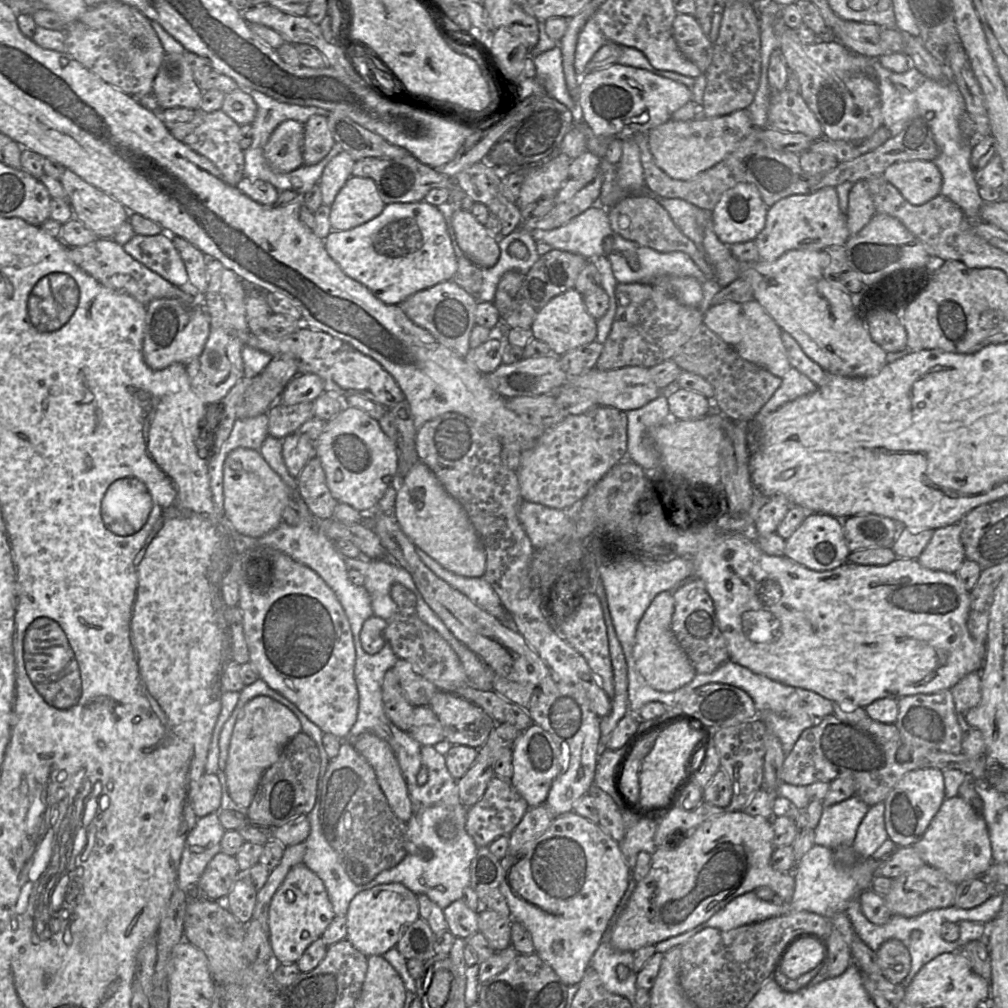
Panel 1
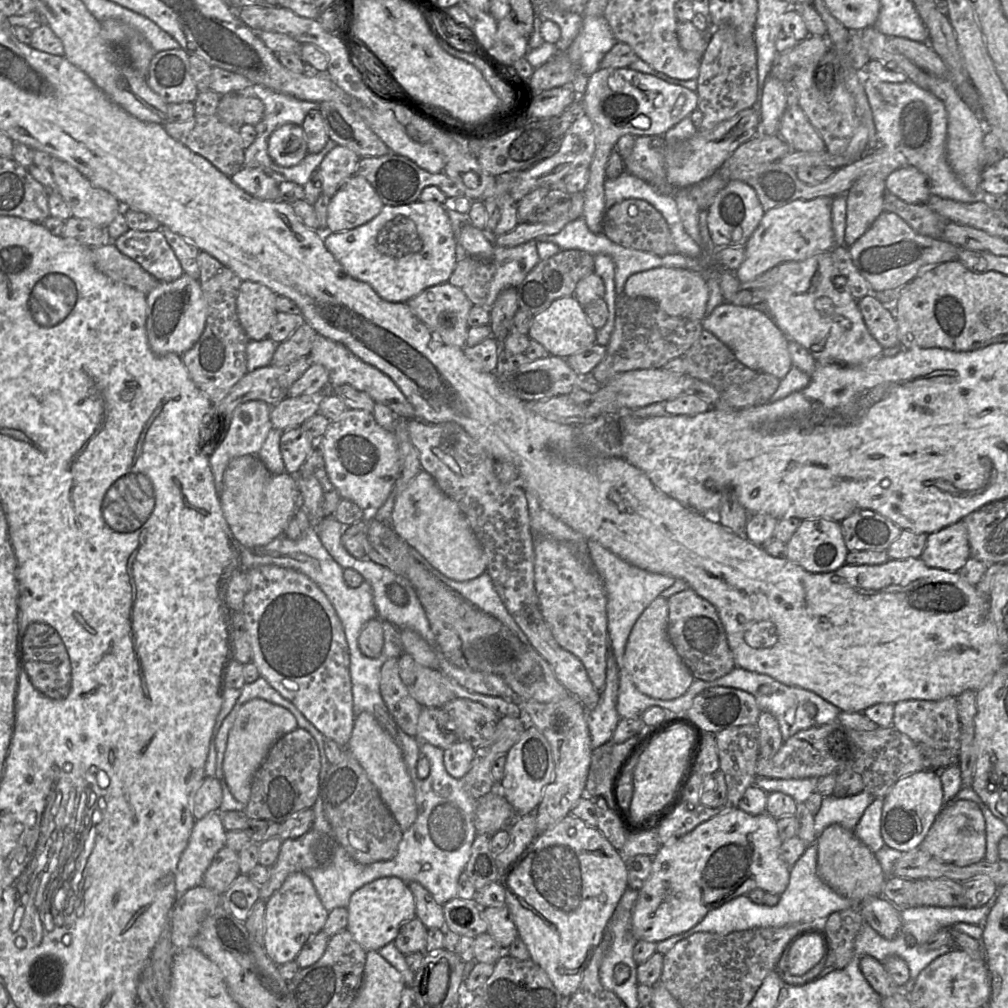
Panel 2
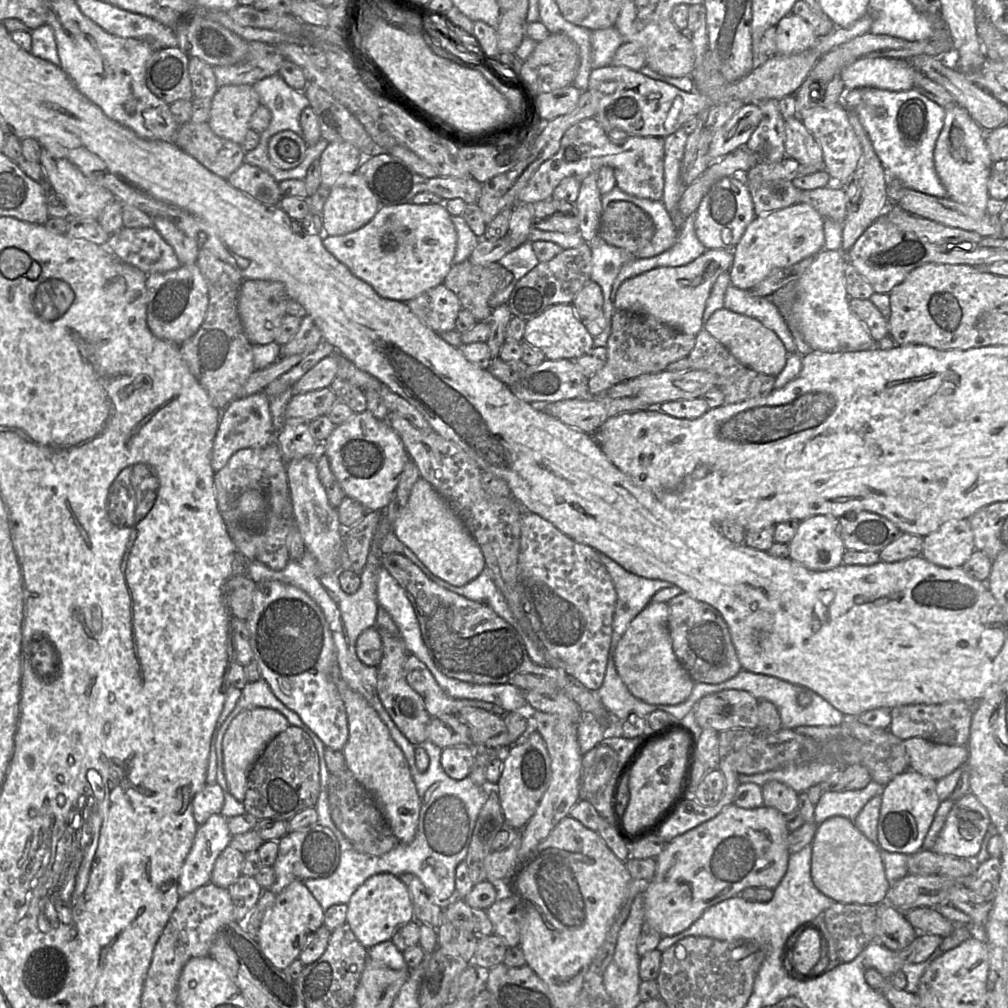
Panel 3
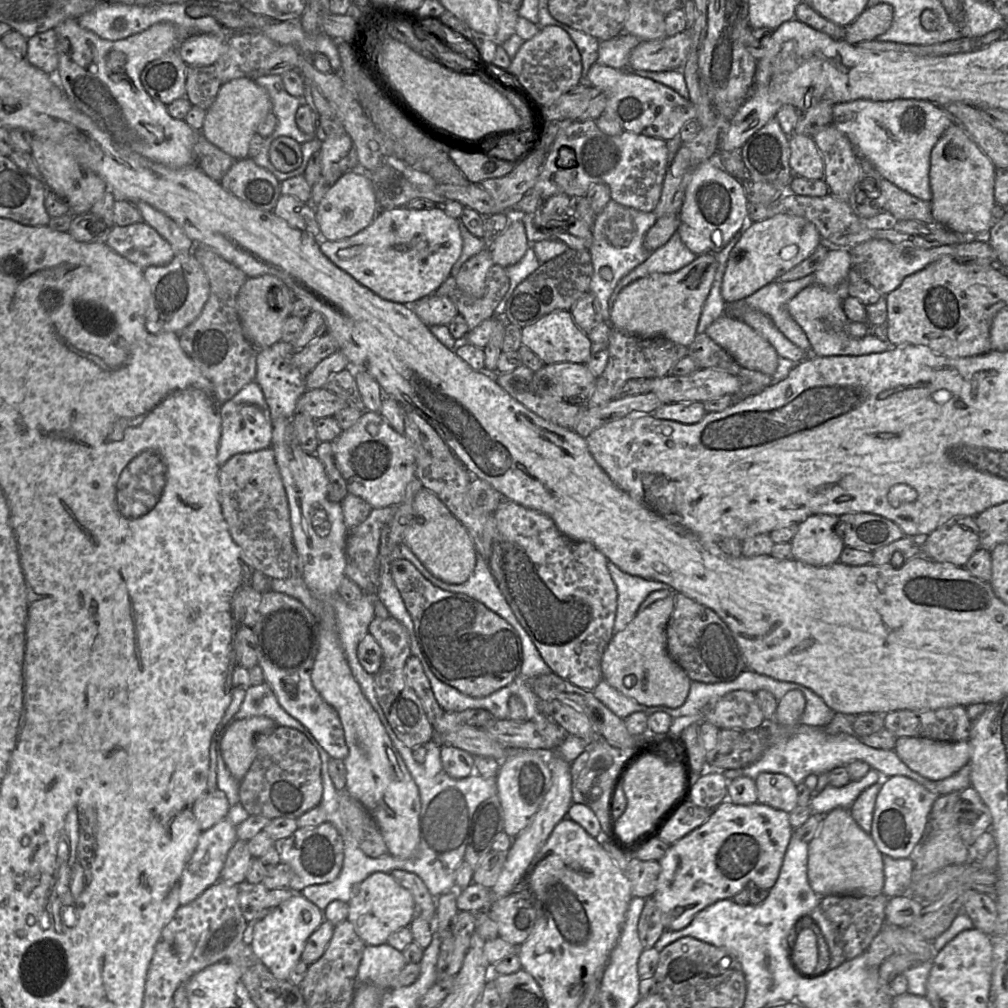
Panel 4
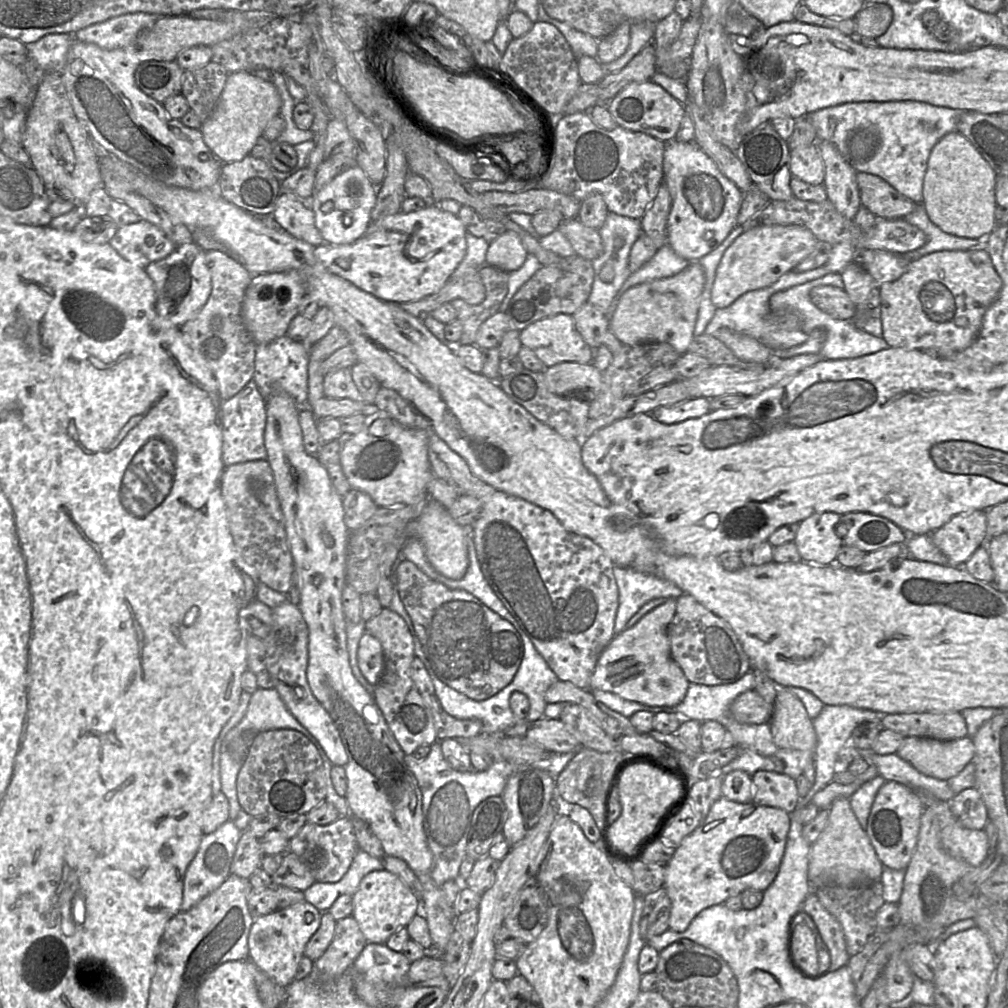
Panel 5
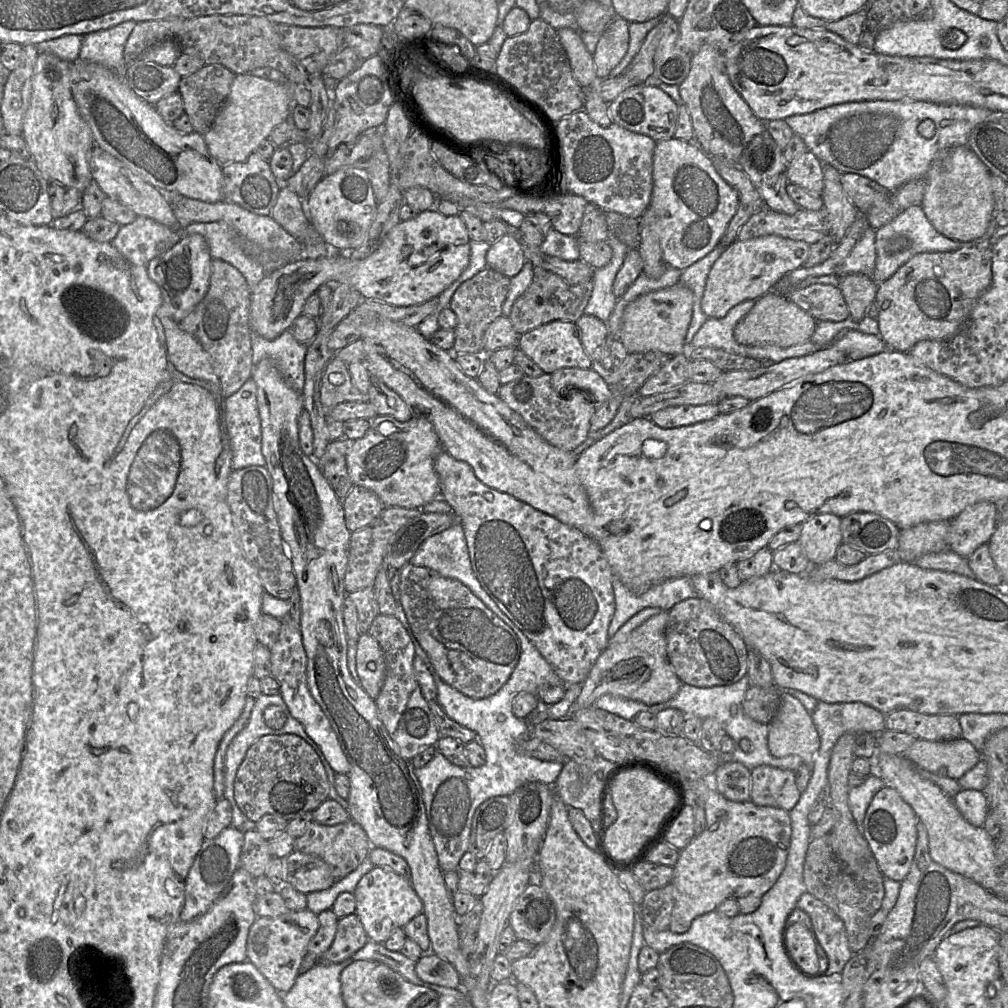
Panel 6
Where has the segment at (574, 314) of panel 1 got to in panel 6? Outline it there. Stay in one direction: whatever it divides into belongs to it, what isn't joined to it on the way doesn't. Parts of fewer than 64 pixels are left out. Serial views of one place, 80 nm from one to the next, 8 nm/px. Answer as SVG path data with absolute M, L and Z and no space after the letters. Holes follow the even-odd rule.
M555 320L520 335L518 349L549 375L561 368L589 369L592 367L592 361L580 341L577 325L570 321Z

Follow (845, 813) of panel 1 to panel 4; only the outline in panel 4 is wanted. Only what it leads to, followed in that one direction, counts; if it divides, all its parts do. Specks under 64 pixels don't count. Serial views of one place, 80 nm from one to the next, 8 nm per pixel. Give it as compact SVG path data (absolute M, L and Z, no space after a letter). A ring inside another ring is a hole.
M870 769L868 773L858 781L851 781L849 784L837 788L828 785L819 794L813 796L810 801L810 807L813 814L826 815L835 808L851 809L859 795L870 786L880 782L882 775Z

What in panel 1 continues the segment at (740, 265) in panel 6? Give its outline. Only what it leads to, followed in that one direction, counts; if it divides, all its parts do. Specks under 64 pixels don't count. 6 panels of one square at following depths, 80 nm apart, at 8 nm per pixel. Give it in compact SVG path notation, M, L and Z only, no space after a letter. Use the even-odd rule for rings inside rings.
M824 187L811 194L783 198L768 208L763 230L754 239L758 262L770 263L791 250L821 251L831 246L844 246L850 238L847 216L839 208L835 187Z

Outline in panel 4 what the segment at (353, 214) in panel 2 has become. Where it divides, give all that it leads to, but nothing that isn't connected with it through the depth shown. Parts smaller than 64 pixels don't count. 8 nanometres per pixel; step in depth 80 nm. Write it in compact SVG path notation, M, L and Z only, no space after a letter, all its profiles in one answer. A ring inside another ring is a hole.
M352 170L343 174L315 208L321 239L338 241L368 227L378 214L378 201L367 173Z

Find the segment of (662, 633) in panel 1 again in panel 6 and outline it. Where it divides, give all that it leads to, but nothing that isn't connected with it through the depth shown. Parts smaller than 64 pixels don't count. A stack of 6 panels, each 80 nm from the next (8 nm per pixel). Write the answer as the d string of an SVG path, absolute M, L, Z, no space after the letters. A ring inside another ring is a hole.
M662 610L634 629L626 641L608 644L593 665L582 684L579 697L572 704L565 718L573 717L575 711L592 707L596 699L605 694L620 696L646 705L664 703L674 697L683 683L668 659L665 638L668 615L668 611Z

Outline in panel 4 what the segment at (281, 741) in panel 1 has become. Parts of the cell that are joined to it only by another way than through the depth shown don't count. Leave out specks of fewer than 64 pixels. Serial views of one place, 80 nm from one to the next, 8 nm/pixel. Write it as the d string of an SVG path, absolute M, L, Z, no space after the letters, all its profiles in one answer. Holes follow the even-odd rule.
M254 716L234 722L225 732L221 740L221 753L228 770L238 782L238 788L255 759L257 736L276 727L272 719Z

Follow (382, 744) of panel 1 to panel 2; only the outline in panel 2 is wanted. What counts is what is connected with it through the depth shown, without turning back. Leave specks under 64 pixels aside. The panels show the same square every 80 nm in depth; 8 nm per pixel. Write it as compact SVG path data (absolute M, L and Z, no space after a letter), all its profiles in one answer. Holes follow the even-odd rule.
M362 712L355 717L354 727L346 749L365 770L369 780L398 822L402 831L408 830L417 819L415 789L407 771L403 753L393 738L384 730L373 715Z

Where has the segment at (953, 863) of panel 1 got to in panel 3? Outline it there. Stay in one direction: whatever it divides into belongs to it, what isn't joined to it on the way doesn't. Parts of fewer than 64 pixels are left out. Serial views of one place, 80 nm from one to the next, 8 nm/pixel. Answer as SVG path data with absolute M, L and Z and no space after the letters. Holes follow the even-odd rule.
M969 791L955 801L932 850L938 854L975 861L990 824L986 808Z

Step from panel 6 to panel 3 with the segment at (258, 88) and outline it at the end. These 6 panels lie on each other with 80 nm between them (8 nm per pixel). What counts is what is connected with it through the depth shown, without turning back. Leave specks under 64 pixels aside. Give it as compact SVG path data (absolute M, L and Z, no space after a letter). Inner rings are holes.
M252 85L220 87L212 98L207 123L217 136L242 145L251 117L260 104Z

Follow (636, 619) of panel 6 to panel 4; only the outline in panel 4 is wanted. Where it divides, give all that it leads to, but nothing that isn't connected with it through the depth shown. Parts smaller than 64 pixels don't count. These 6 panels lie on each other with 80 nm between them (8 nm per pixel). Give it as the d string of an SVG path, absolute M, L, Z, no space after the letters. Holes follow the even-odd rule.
M607 561L607 568L617 591L613 634L624 630L638 611L674 594L667 584L628 574L610 561Z

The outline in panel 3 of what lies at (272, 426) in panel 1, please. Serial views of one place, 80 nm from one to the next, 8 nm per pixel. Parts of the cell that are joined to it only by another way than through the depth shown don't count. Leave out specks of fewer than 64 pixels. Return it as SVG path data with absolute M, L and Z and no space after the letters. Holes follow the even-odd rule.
M330 387L294 394L286 406L285 419L313 420L327 415L338 400Z

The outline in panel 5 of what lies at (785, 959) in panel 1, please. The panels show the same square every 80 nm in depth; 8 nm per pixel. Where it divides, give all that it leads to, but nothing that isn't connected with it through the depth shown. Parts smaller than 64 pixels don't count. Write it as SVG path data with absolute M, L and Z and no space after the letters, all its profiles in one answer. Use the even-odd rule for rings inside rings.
M797 925L791 930L790 939L796 962L809 973L819 972L816 940L811 929L805 925Z

